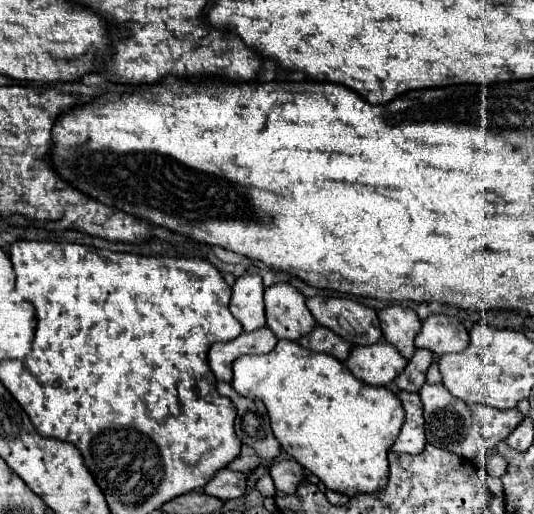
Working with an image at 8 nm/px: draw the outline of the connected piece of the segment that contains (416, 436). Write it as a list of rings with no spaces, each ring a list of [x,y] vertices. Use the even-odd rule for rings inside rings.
[[[395,391],[403,409],[405,409],[405,423],[401,433],[397,435],[391,451],[395,453],[421,453],[425,447],[425,433],[423,433],[423,409],[421,399],[417,393],[409,391]]]

